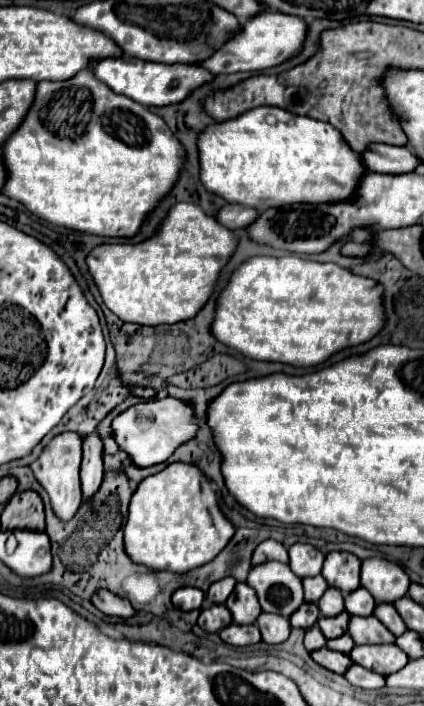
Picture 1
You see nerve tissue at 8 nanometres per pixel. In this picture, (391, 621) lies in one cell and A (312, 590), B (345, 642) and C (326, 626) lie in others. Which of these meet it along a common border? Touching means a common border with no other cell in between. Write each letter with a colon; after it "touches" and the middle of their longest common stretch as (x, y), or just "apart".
A: apart
B: apart
C: apart

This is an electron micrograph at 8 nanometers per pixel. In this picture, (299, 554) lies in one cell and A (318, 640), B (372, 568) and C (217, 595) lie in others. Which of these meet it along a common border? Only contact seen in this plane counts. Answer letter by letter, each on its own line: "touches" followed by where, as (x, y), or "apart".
A: apart
B: apart
C: apart

